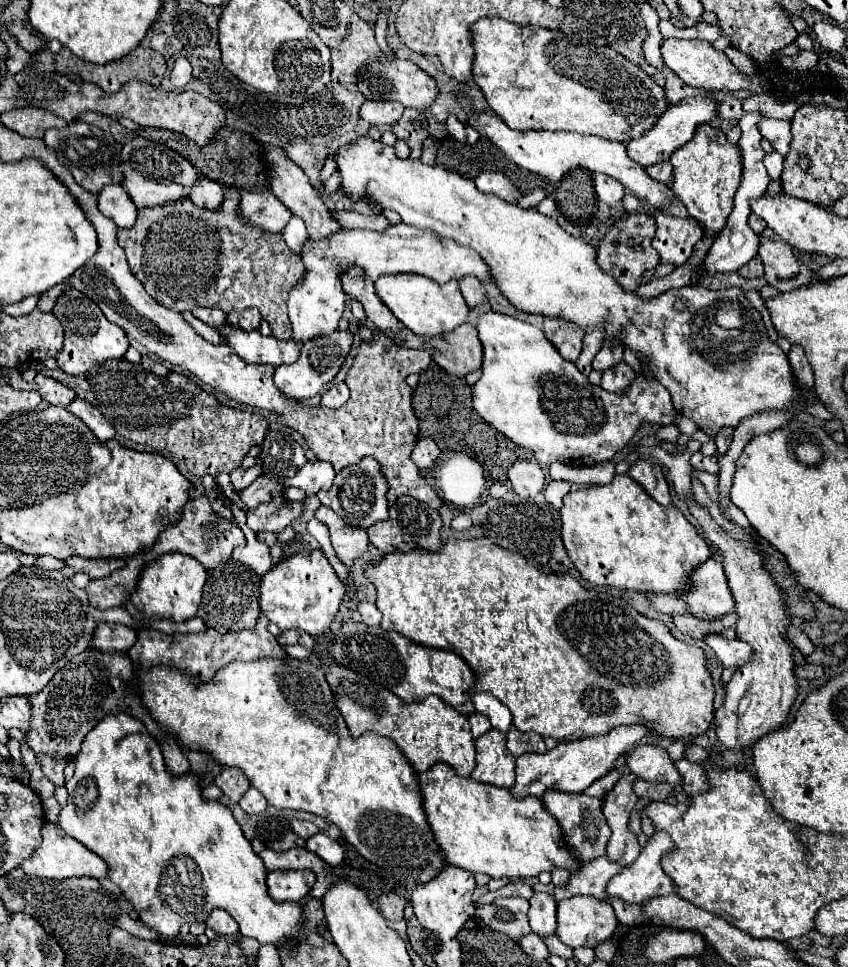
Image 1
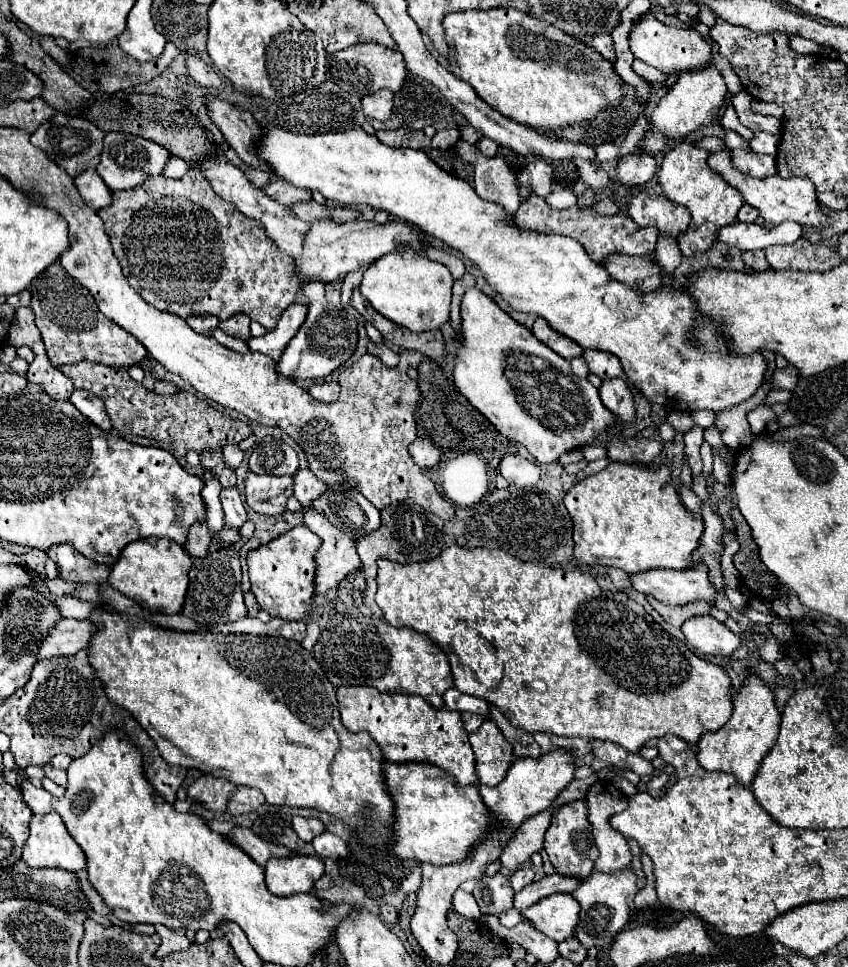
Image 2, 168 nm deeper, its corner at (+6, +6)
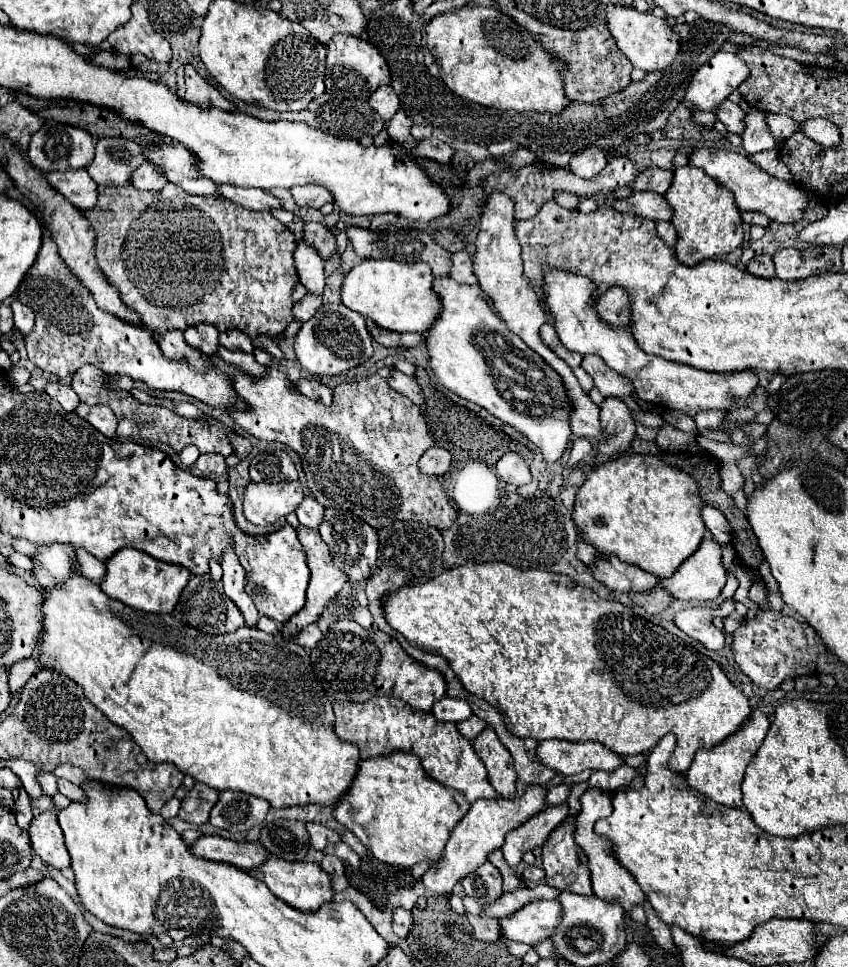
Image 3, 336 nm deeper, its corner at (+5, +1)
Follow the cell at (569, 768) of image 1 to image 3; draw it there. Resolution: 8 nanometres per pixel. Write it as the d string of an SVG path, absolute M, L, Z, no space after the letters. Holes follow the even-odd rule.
M530 786L524 796L514 798L514 800L504 800L504 798L476 800L470 806L470 810L466 812L466 816L458 822L458 826L454 826L454 830L452 830L452 834L444 846L440 862L430 866L428 872L422 876L422 882L438 894L450 894L452 886L456 882L460 882L466 874L474 872L482 862L486 862L486 858L492 850L502 846L504 836L510 830L518 828L522 822L536 816L544 808L544 796L546 796L544 788Z

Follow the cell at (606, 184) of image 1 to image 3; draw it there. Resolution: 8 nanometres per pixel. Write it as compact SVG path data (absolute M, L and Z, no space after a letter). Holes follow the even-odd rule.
M586 148L572 156L570 168L580 178L594 178L606 166L606 154L600 148Z

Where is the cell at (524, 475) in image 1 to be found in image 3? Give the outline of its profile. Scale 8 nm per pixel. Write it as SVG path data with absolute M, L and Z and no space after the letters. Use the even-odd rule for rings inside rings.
M507 452L495 464L497 476L508 484L522 486L532 479L529 466L525 459L517 453Z

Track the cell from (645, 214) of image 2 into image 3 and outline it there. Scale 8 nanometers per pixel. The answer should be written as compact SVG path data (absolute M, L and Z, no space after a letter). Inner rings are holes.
M632 190L632 194L626 200L614 200L612 208L618 212L634 212L650 220L670 220L672 218L672 210L666 204L664 196L654 194L654 192Z

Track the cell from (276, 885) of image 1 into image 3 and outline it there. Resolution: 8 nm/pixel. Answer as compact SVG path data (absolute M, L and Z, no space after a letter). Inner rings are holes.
M268 856L266 862L260 864L256 870L252 870L250 874L254 878L260 878L262 882L266 882L266 886L272 890L272 894L276 894L280 900L284 900L288 906L292 906L300 912L316 912L322 904L326 904L334 898L330 876L316 862L286 862L282 858Z

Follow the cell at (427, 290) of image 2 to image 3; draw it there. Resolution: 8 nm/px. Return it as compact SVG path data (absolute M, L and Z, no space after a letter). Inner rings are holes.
M362 260L352 266L342 280L342 304L364 318L374 320L380 328L392 332L424 334L440 314L440 300L432 290L432 270L424 262L406 264L396 260Z

